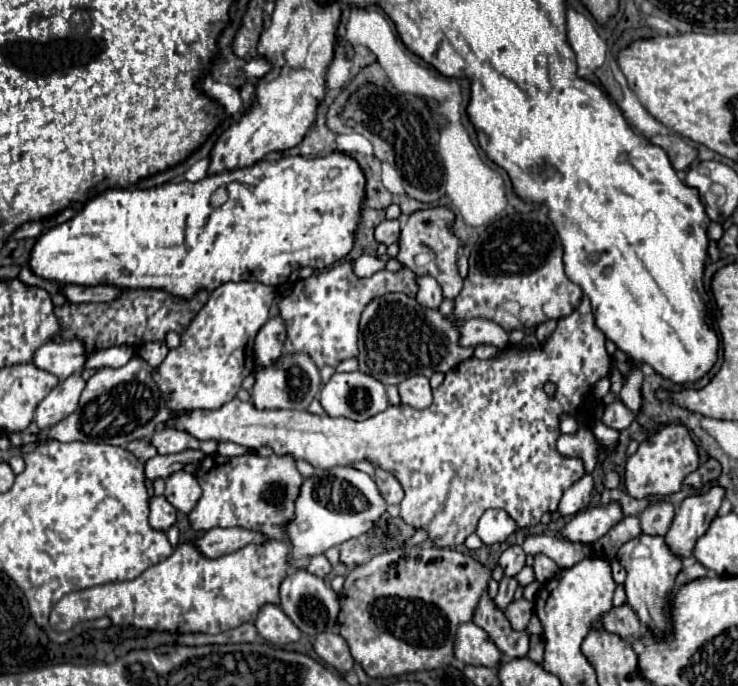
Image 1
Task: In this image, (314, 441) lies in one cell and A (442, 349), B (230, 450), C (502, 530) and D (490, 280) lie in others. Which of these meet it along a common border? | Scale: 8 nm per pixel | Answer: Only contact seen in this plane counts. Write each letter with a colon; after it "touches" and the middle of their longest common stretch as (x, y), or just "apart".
A: touches (451, 368)
B: touches (235, 443)
C: touches (501, 509)
D: touches (573, 310)

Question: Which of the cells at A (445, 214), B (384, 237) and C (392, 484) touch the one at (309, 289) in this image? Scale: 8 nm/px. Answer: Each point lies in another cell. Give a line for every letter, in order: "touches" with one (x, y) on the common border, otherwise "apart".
A: touches (411, 270)
B: apart
C: apart

